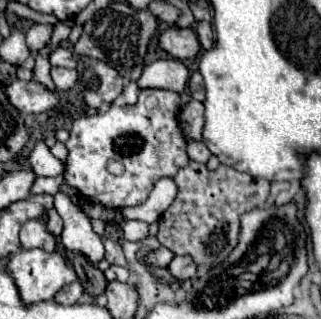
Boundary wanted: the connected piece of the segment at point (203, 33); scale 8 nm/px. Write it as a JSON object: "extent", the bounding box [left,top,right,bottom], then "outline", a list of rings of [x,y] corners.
{"extent":[196,22,214,50],"outline":[[[198,22],[196,34],[198,34],[198,40],[200,40],[204,50],[210,50],[214,46],[214,32],[212,32],[212,24],[210,22]]]}

